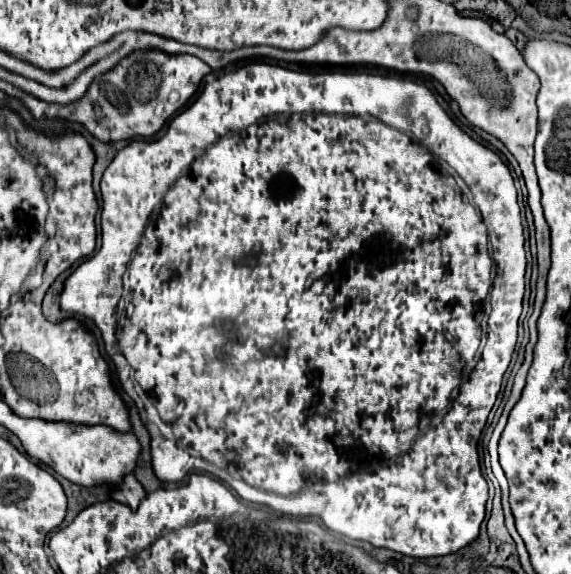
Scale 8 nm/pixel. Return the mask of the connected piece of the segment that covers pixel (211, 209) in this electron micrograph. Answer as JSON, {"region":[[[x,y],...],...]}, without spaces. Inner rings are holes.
{"region":[[[248,63],[246,67],[208,83],[200,97],[170,121],[162,139],[152,143],[134,141],[124,147],[104,171],[100,193],[102,247],[64,281],[60,309],[84,315],[100,329],[104,349],[116,367],[121,388],[135,402],[150,433],[152,471],[162,483],[182,481],[186,473],[202,469],[230,485],[244,501],[268,505],[278,513],[296,517],[318,515],[334,533],[356,541],[368,541],[374,547],[392,549],[408,557],[456,553],[478,537],[488,499],[488,485],[480,471],[478,439],[515,349],[524,297],[526,255],[516,187],[508,167],[494,151],[472,141],[438,105],[428,87],[403,77],[366,71],[317,75],[290,71],[277,64]],[[136,247],[134,263],[130,263],[130,273],[126,273],[130,255]],[[486,304],[490,305],[490,313],[486,329],[482,330],[482,336],[486,337],[483,346],[480,326]],[[478,343],[484,348],[482,357],[470,371],[468,379],[462,381],[466,359],[476,355]],[[230,473],[236,473],[240,479],[234,479]]]}

